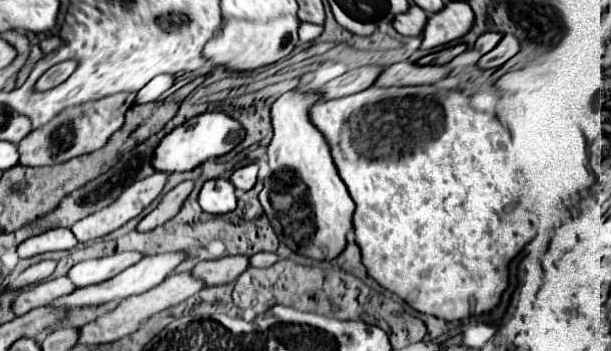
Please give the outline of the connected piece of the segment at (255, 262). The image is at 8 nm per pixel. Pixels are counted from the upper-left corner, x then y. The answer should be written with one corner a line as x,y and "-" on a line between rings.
256,253
256,255
250,257
250,267
262,269
262,267
274,265
276,261
278,261
278,255
274,255
274,253

